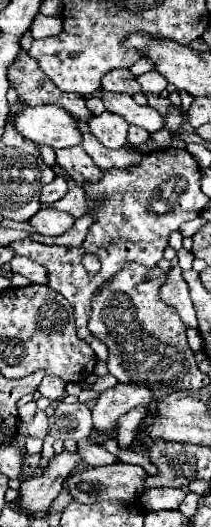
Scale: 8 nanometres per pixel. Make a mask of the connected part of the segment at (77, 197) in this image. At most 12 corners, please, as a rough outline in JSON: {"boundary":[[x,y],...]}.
{"boundary":[[57,163],[52,169],[63,176],[69,187],[63,199],[49,204],[67,211],[73,217],[83,217],[89,211],[85,191],[79,189]]}

